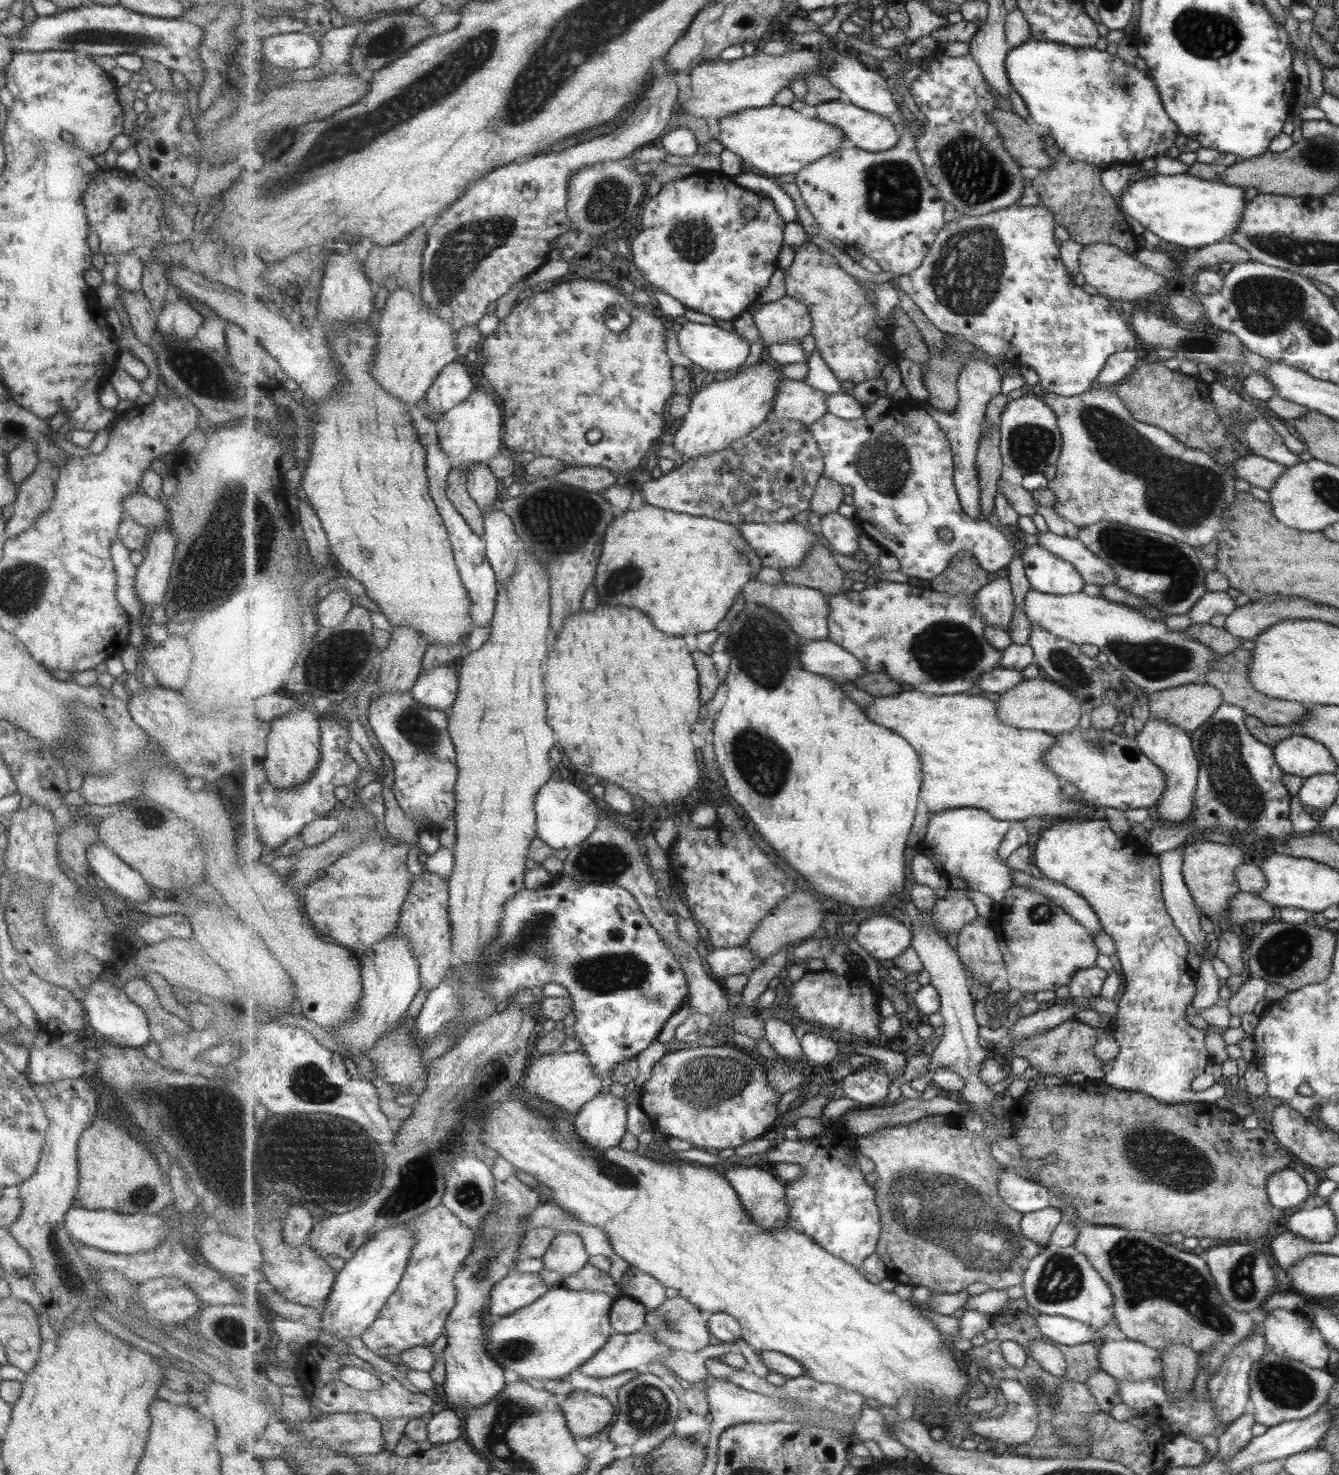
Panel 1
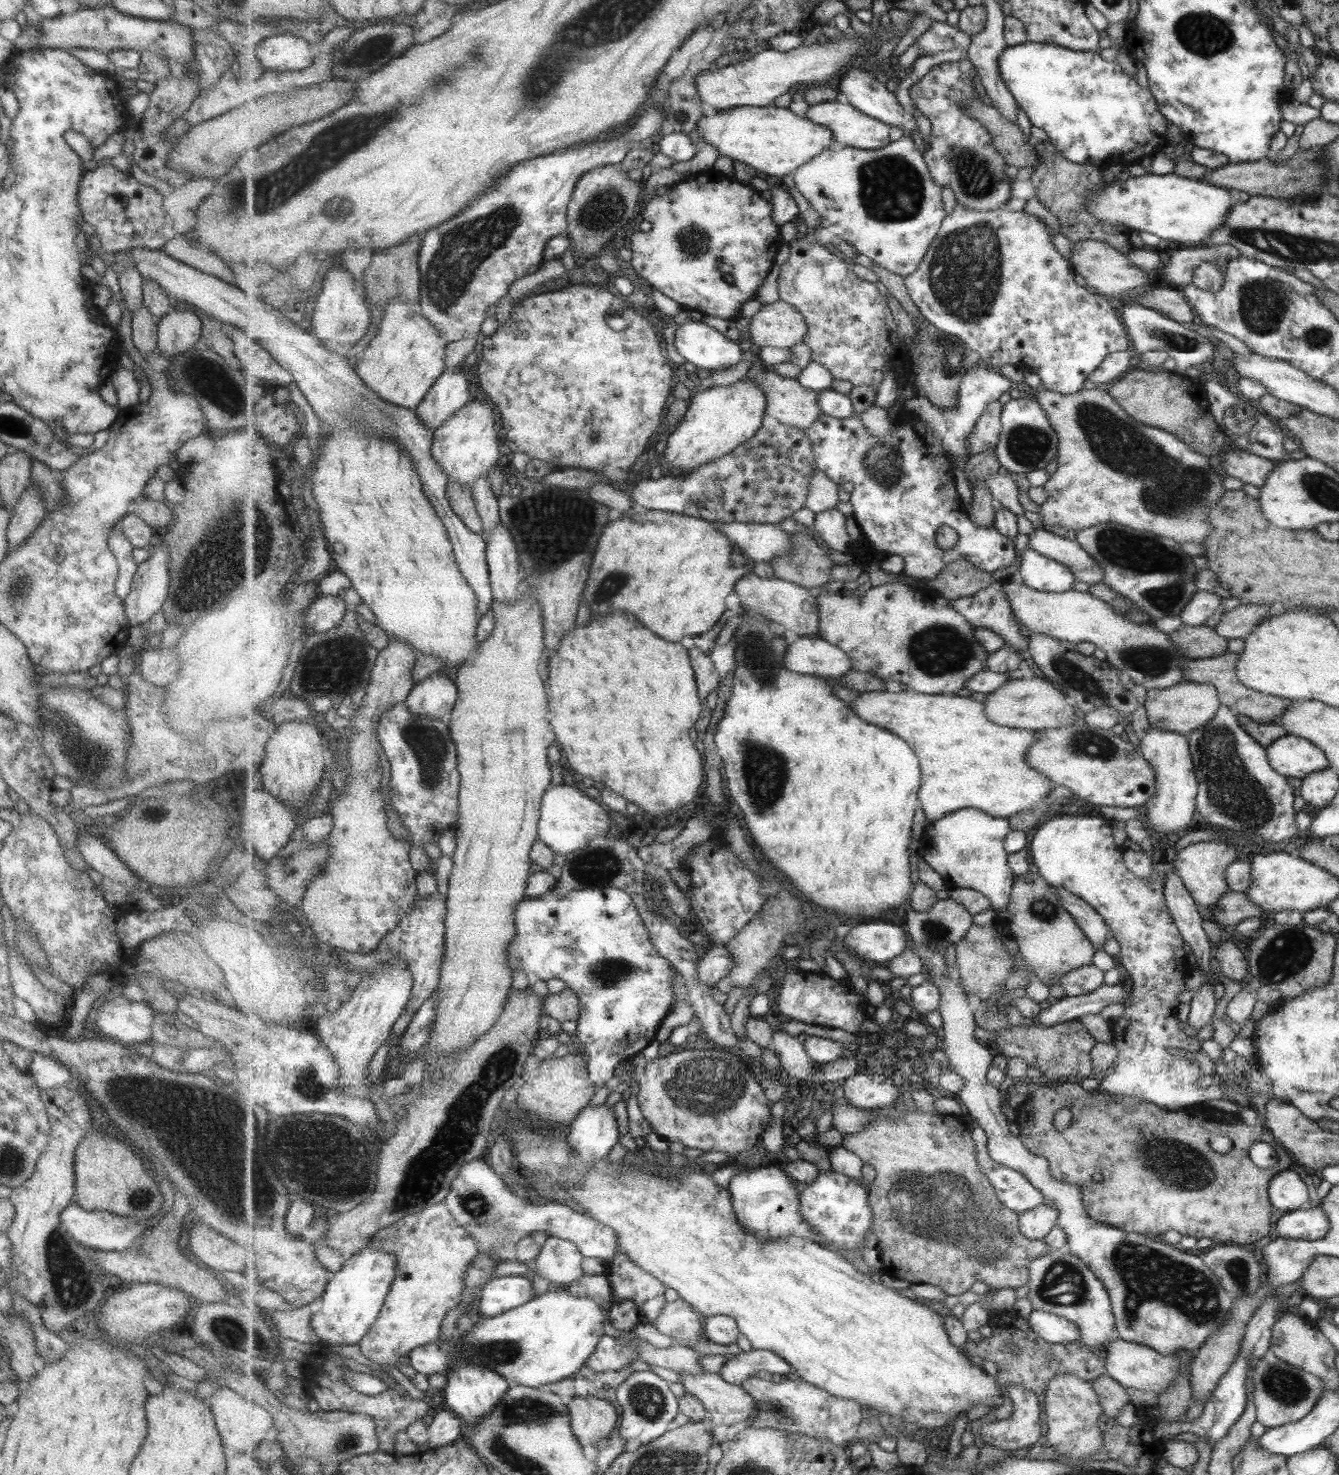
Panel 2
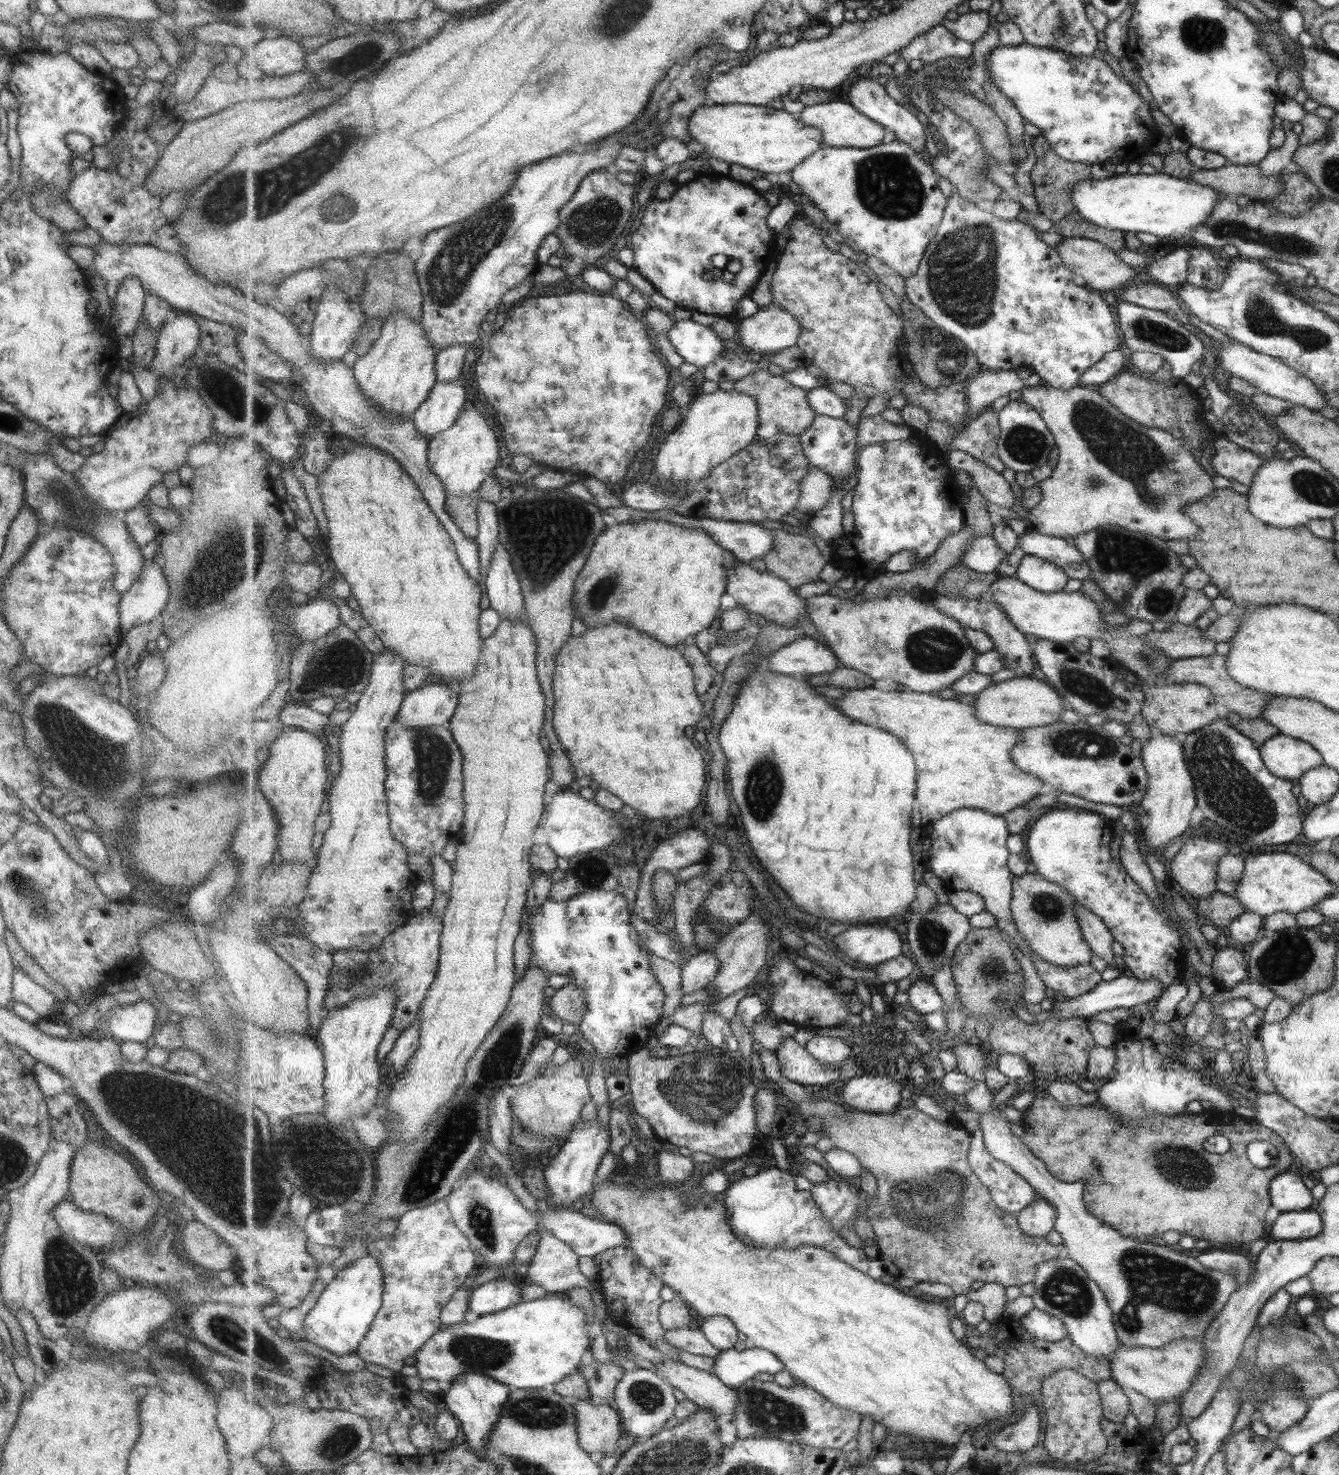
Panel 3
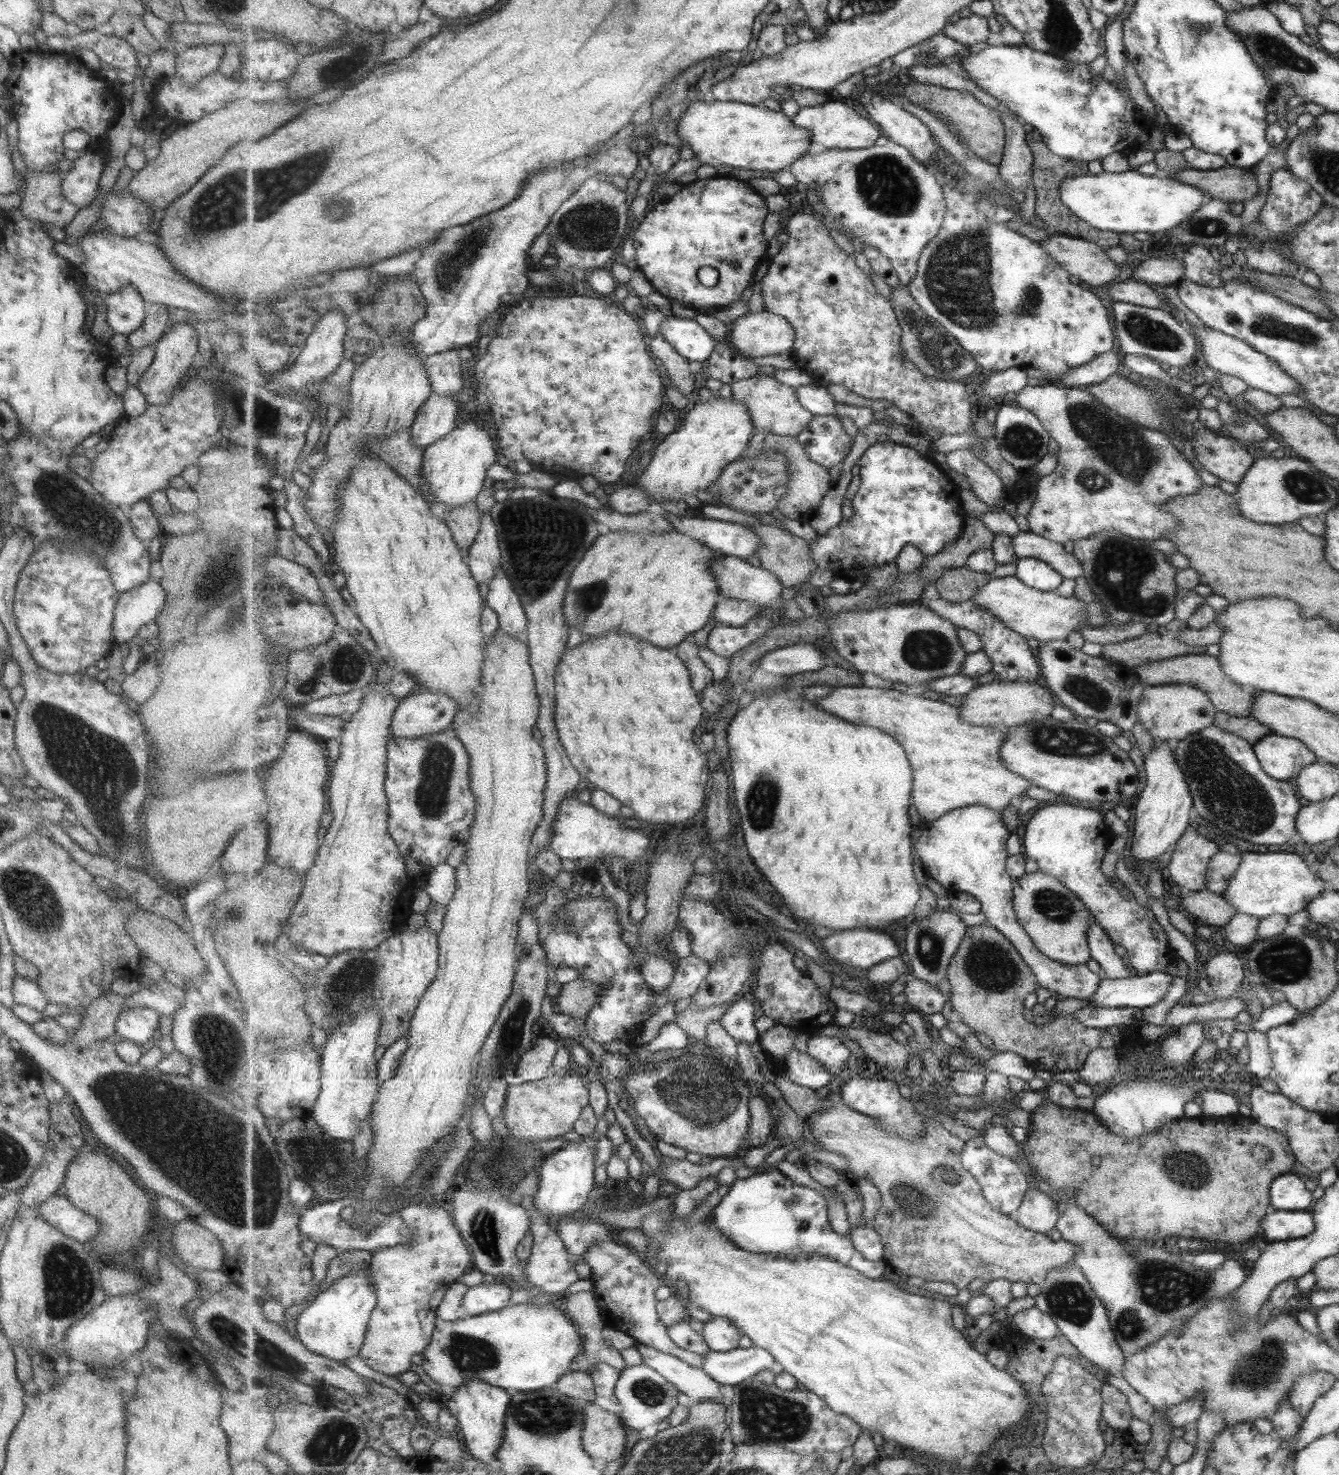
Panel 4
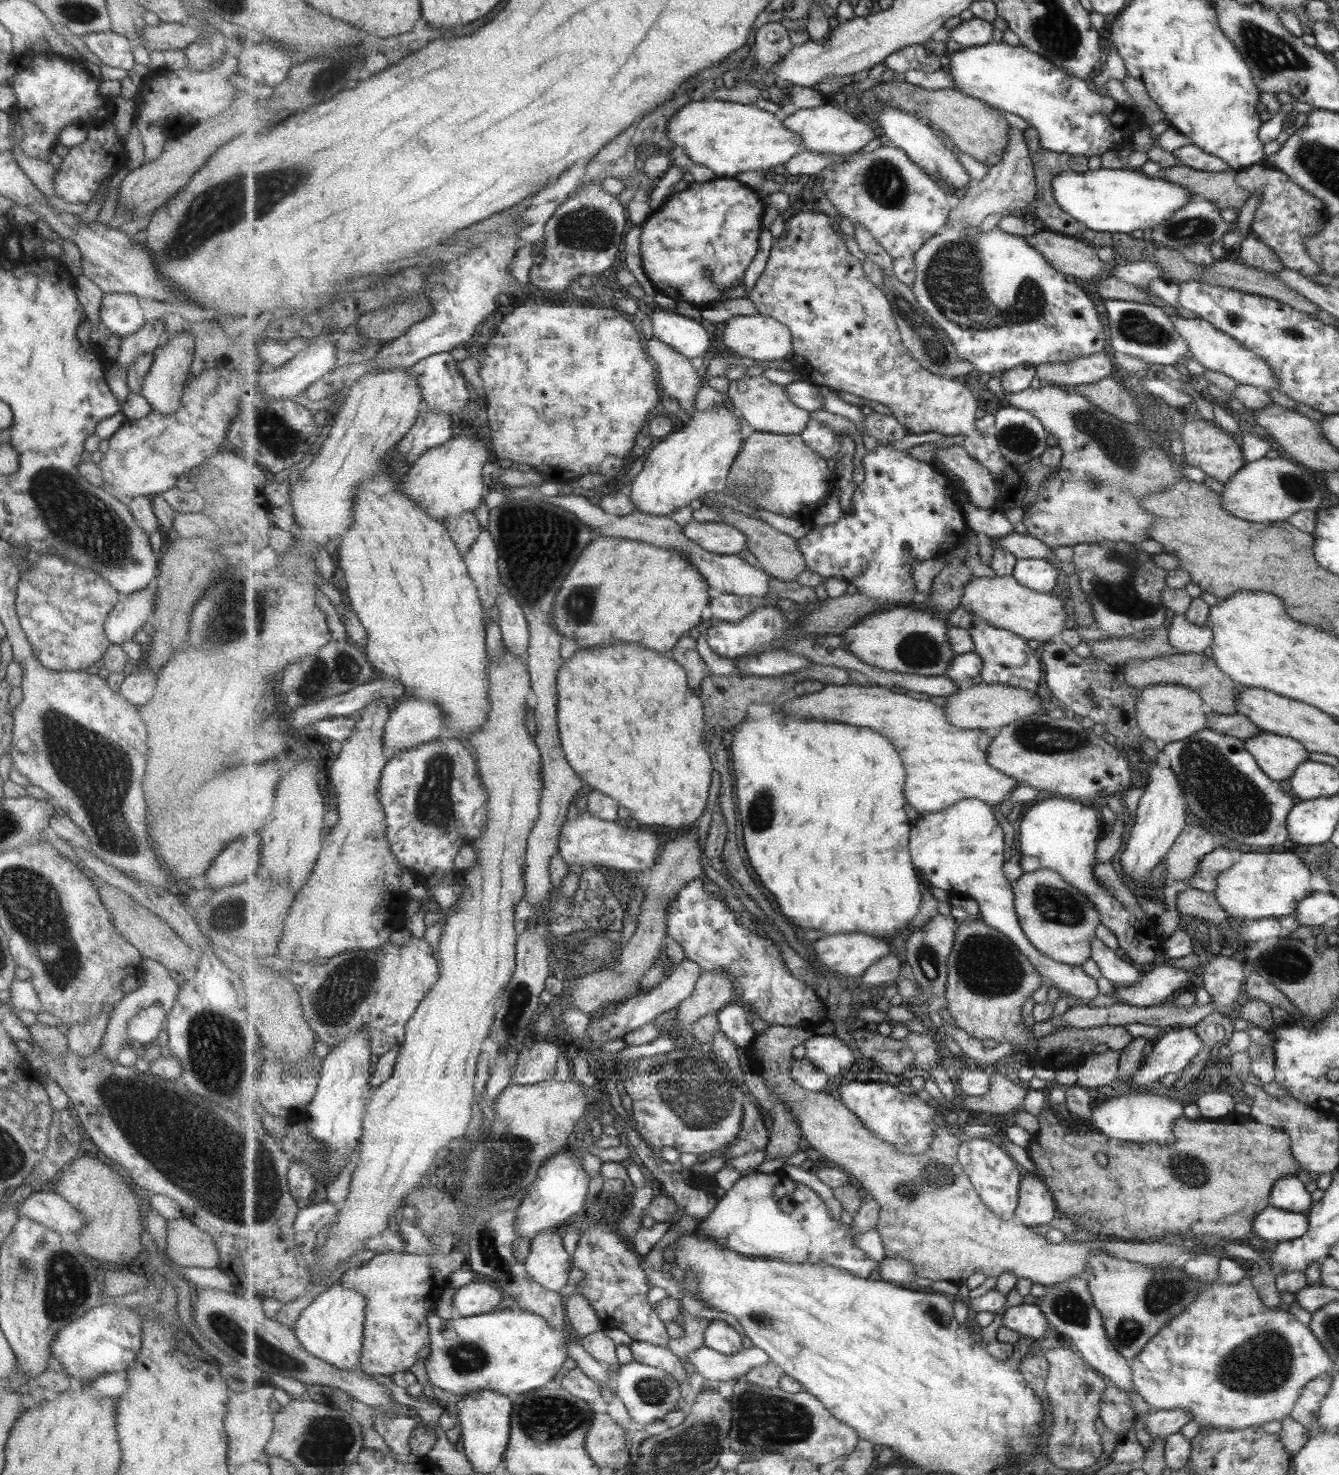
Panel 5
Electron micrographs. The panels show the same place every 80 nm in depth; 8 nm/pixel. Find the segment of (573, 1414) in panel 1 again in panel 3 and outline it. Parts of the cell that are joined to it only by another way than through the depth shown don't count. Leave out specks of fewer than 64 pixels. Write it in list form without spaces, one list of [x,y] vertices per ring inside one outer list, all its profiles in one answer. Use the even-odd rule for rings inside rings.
[[[592,1400],[580,1401],[575,1404],[578,1416],[578,1434],[581,1446],[589,1453],[601,1452],[603,1456],[616,1452],[620,1448],[620,1440],[625,1434],[620,1412],[608,1405],[596,1405]]]

